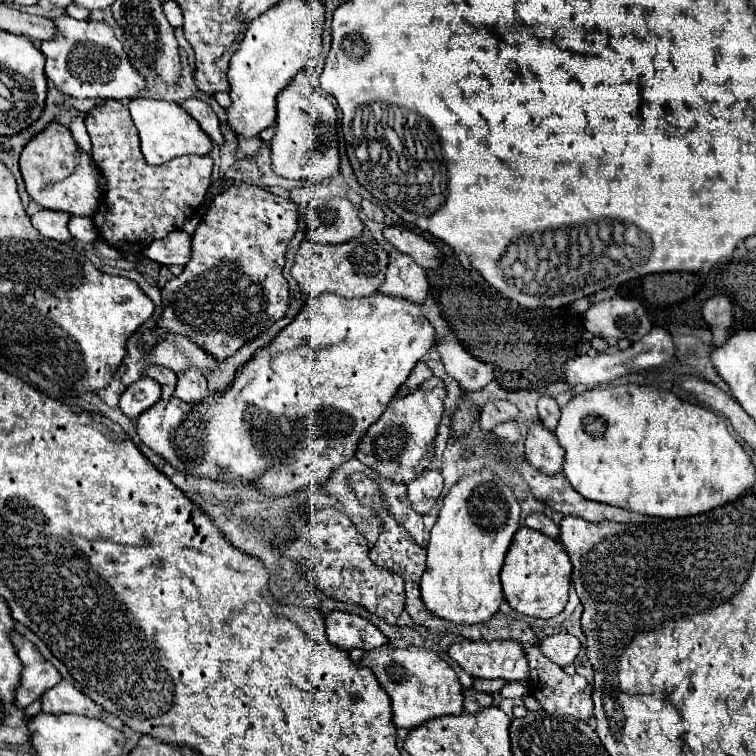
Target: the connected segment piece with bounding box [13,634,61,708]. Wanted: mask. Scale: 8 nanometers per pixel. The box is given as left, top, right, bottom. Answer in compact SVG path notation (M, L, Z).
M13 634L13 644L17 646L17 654L23 662L21 686L15 692L15 702L19 708L27 708L41 698L45 690L57 686L57 682L61 682L61 674L49 660L43 658L37 646L25 640L21 634Z

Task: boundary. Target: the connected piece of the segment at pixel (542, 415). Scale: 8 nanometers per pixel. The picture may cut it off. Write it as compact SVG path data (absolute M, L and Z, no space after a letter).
M543 396L537 404L537 410L539 410L539 420L545 428L549 428L551 432L555 430L557 422L559 422L559 406L555 402L555 398L549 398L549 396Z

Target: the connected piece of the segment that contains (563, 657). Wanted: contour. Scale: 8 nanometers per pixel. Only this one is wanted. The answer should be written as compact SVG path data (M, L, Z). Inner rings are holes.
M559 632L559 634L553 634L553 636L547 636L543 640L537 642L539 650L549 658L553 660L555 664L559 666L567 666L567 664L573 664L573 660L577 658L579 654L579 640L567 632Z

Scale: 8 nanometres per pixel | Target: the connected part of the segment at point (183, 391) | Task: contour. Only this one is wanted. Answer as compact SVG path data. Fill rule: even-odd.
M185 370L185 374L177 374L175 396L185 402L201 402L207 394L207 382L201 370Z

